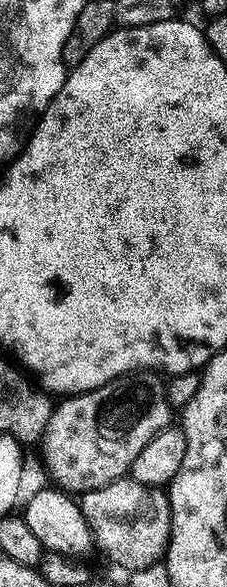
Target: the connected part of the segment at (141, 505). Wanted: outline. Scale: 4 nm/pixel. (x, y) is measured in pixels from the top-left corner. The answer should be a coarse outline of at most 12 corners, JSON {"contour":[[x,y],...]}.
{"contour":[[124,476],[81,494],[84,519],[125,571],[170,546],[165,488]]}

